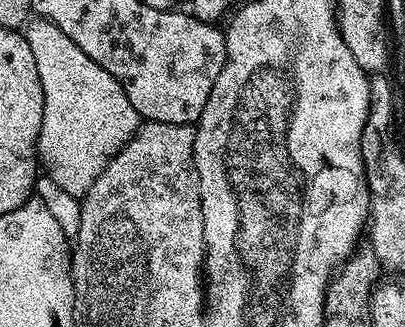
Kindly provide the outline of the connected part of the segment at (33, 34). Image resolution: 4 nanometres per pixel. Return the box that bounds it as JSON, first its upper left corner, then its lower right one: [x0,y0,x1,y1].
[23,18,141,199]

